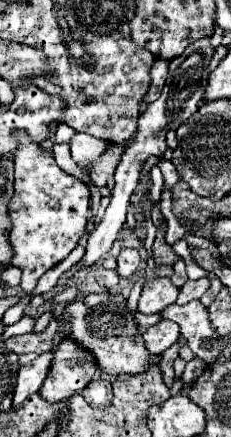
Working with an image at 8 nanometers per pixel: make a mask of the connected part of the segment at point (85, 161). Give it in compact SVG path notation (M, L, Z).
M75 134L69 142L71 146L71 158L75 160L75 164L81 168L81 172L85 174L87 182L89 180L89 168L95 160L99 160L99 156L107 150L107 142L103 140L97 140L93 136L87 136L87 134Z

